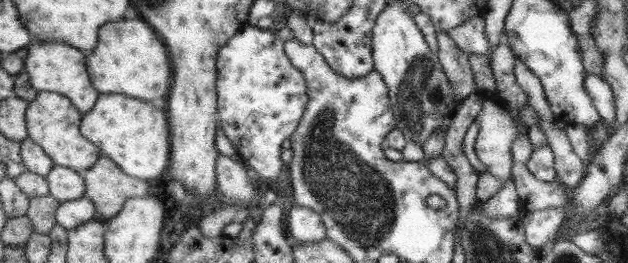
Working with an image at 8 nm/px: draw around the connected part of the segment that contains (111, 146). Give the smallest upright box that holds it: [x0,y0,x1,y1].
[81,93,170,181]

